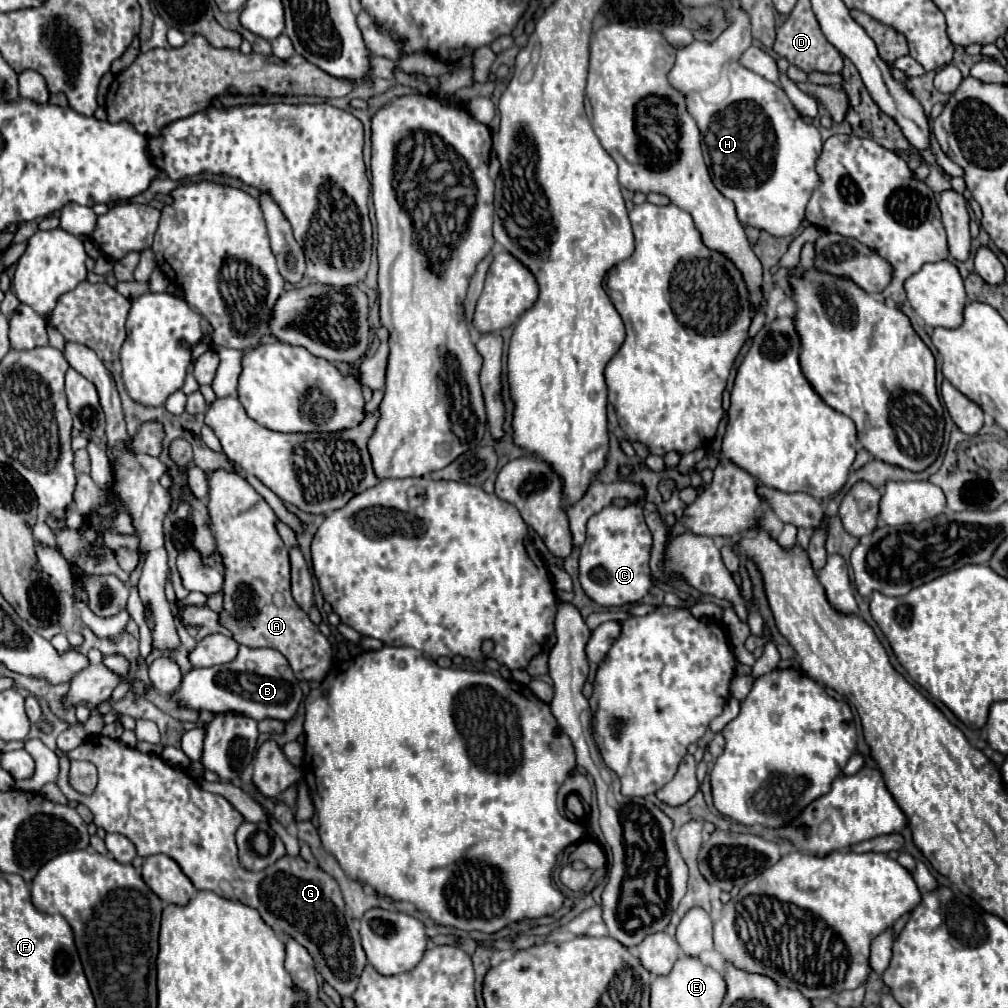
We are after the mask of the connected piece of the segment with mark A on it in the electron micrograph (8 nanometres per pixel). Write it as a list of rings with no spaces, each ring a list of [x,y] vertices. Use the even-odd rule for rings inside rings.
[[[218,469],[210,475],[208,485],[212,533],[224,565],[224,607],[218,615],[220,625],[228,629],[228,613],[232,609],[236,623],[230,633],[236,643],[278,649],[288,659],[298,679],[322,681],[332,665],[334,649],[332,643],[320,633],[318,625],[308,619],[308,613],[304,613],[290,595],[288,549],[274,529],[274,511],[254,491],[254,487],[236,473]],[[276,593],[284,597],[286,605],[274,605]]]

